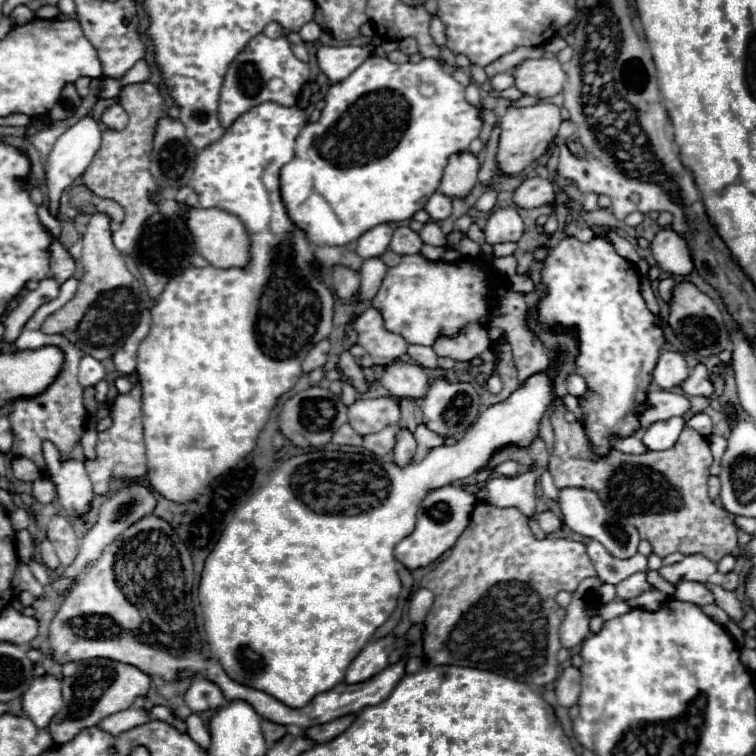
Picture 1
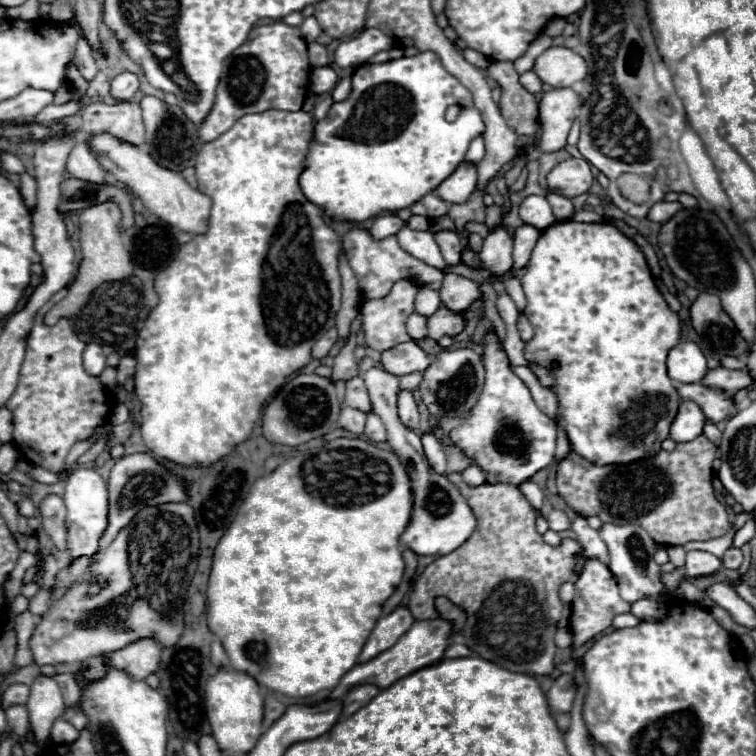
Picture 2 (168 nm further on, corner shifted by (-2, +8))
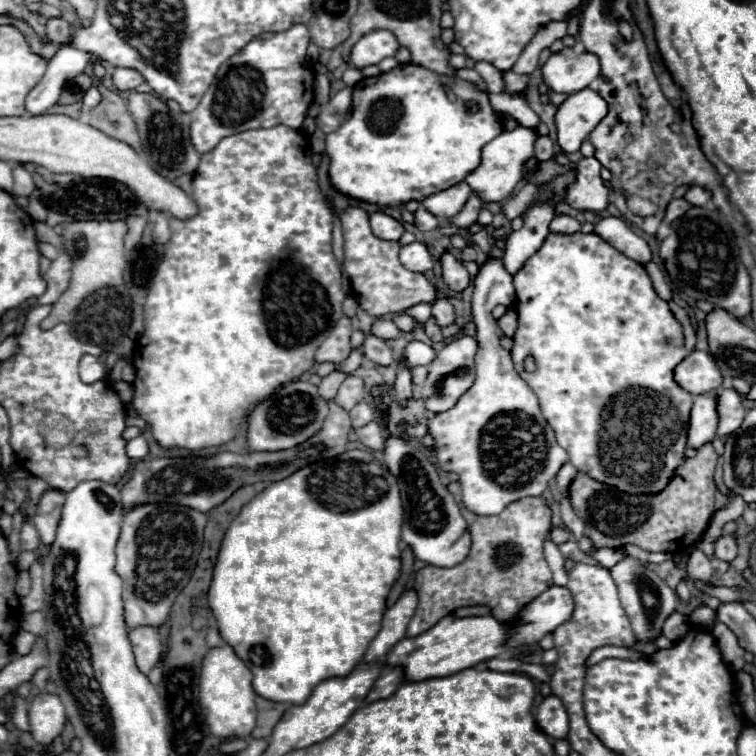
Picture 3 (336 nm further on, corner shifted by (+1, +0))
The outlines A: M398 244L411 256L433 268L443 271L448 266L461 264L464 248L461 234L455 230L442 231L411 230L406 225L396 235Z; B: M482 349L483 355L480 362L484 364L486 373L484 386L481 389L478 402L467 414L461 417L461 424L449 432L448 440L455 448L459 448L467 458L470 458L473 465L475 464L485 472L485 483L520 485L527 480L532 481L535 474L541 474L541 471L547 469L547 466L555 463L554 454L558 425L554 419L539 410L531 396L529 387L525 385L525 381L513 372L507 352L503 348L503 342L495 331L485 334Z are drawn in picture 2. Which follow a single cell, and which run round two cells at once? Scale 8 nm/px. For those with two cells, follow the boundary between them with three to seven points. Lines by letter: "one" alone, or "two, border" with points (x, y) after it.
A: two, border (434, 233), (434, 241), (448, 265)
B: one

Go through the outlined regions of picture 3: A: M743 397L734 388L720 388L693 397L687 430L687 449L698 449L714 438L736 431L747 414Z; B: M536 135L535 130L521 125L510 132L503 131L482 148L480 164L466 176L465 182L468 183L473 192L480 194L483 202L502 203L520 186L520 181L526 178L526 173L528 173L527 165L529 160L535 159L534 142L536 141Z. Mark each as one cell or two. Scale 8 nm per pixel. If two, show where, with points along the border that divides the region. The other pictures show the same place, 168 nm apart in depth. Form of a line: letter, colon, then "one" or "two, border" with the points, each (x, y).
A: two, border (715, 391), (716, 414), (717, 436)
B: one

